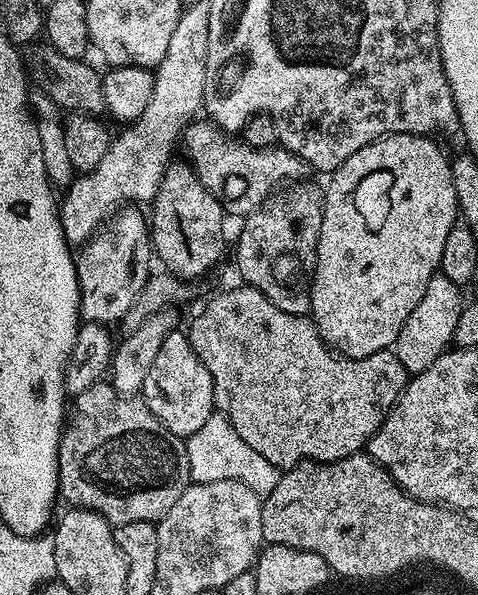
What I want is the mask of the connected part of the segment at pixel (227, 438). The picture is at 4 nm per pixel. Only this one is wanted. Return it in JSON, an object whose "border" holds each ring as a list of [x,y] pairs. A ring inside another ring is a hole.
{"border":[[[218,411],[212,413],[209,419],[205,419],[205,424],[197,431],[193,431],[191,437],[186,438],[186,443],[189,475],[194,484],[217,483],[221,479],[233,479],[245,483],[245,487],[253,490],[260,499],[270,495],[273,487],[277,487],[281,470],[273,463],[269,463],[269,459],[257,455],[257,451],[253,451],[253,447],[249,447],[249,443],[245,443],[245,439],[241,439],[237,431],[233,431],[229,419]]]}

